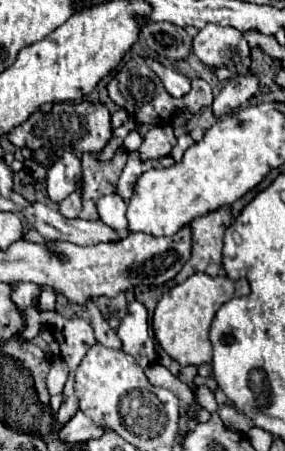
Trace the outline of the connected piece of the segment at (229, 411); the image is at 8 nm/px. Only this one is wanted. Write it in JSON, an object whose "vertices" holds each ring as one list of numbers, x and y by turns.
{"vertices":[[223,403,223,405,219,405,217,413,219,413,219,417,224,425,228,429,237,431,237,433,246,434,252,427,252,421,245,417,245,415,239,415,237,409,235,409,231,403]]}

